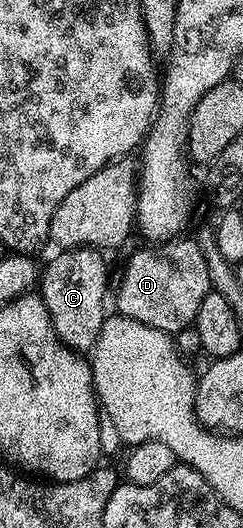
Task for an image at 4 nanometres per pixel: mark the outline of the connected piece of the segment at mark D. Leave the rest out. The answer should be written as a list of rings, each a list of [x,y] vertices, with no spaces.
[[[176,237],[132,253],[115,299],[118,314],[168,333],[183,331],[186,327],[188,330],[194,324],[201,301],[212,290],[203,248],[187,238]]]

